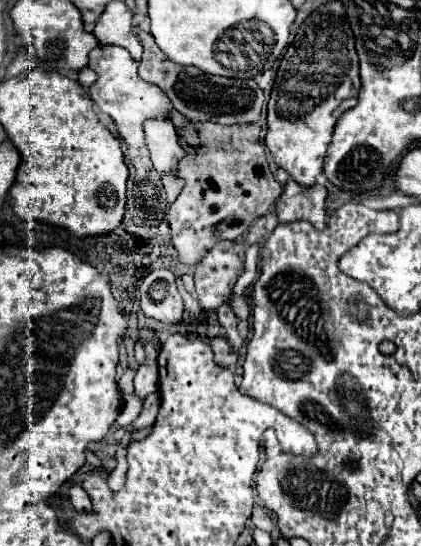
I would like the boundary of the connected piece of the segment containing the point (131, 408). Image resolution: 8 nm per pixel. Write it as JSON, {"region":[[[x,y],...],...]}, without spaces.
{"region":[[[136,393],[126,395],[126,397],[124,397],[124,403],[122,403],[122,409],[120,409],[120,413],[118,413],[116,423],[118,423],[120,427],[132,425],[134,419],[140,415],[142,405],[144,405],[144,397],[138,397]]]}

